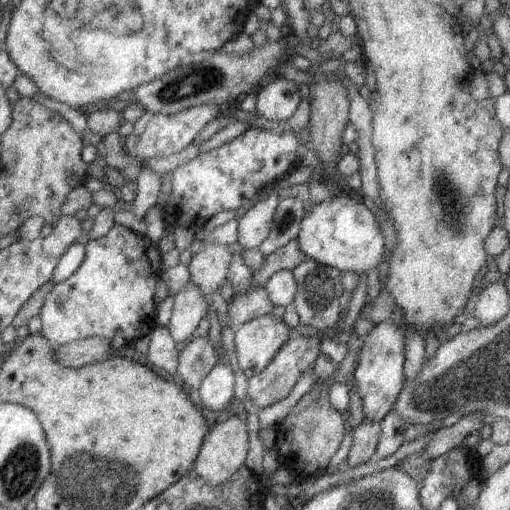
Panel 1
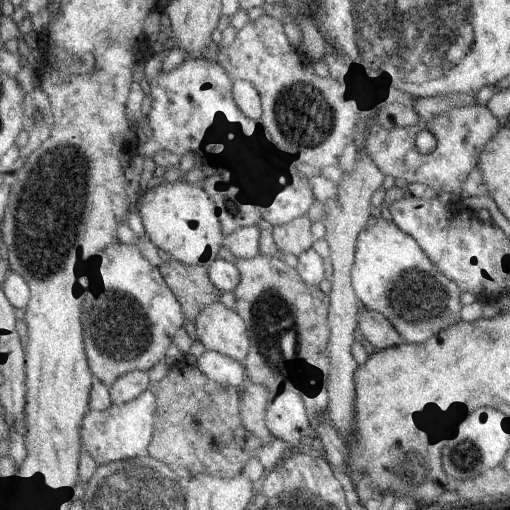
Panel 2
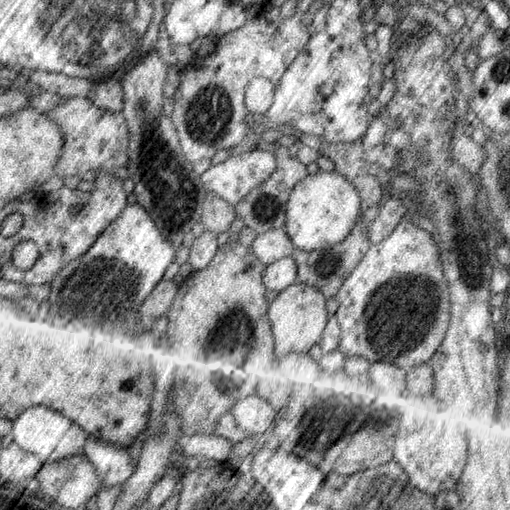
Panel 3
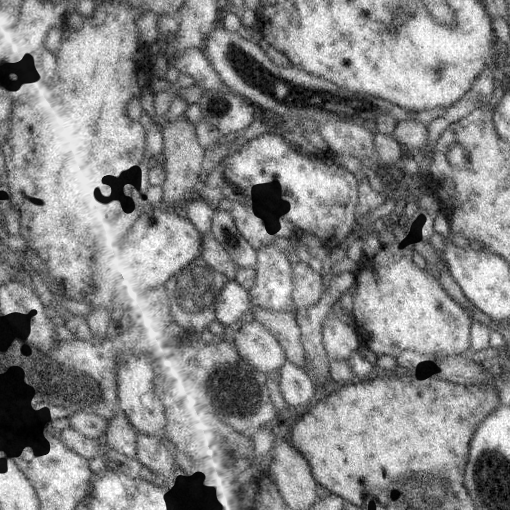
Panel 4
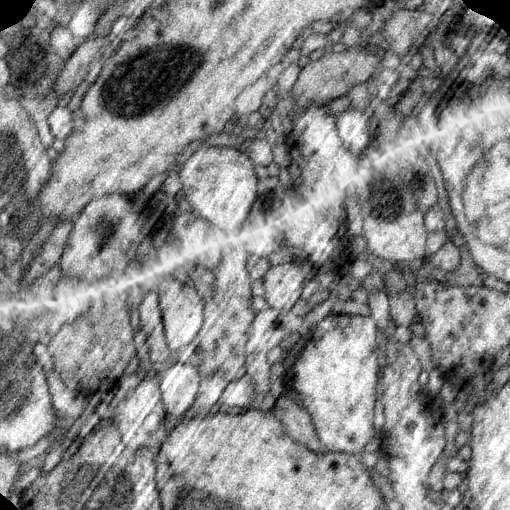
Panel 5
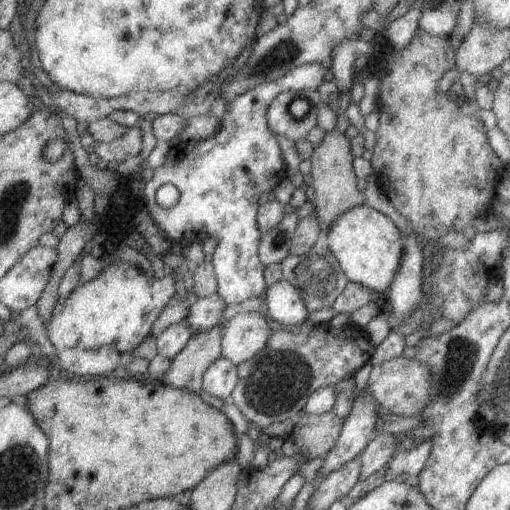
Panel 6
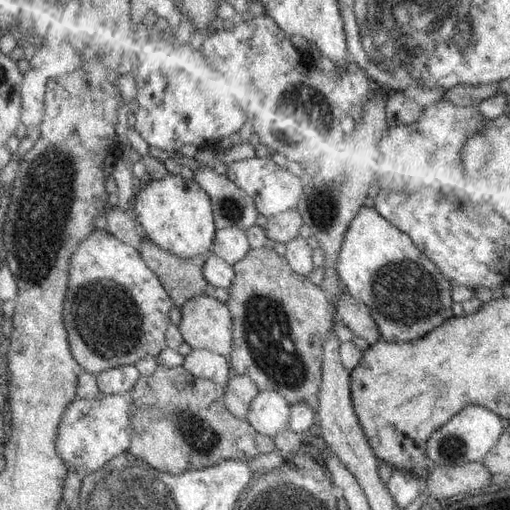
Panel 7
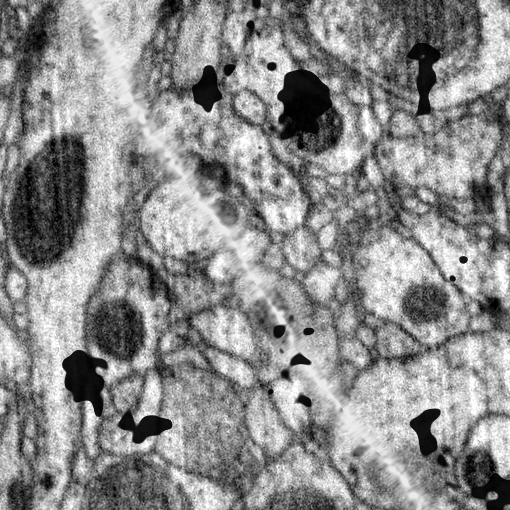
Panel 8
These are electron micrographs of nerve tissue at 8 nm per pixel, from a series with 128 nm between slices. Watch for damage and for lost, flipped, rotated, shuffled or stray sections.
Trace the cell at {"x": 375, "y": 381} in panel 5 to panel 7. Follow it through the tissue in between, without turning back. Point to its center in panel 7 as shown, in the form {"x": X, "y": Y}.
{"x": 409, "y": 296}

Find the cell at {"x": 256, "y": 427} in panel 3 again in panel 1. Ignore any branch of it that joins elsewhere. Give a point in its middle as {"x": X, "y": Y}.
{"x": 217, "y": 388}

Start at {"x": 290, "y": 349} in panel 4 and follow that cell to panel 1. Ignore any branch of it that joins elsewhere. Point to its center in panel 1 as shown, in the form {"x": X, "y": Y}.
{"x": 255, "y": 304}

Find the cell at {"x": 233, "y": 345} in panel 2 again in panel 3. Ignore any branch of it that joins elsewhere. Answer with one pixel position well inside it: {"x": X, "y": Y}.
{"x": 298, "y": 315}

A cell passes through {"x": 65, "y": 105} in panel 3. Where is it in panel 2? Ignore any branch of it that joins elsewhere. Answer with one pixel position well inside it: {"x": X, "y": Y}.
{"x": 462, "y": 133}

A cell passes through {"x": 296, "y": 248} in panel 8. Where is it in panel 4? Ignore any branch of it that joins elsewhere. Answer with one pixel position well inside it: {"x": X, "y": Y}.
{"x": 308, "y": 286}

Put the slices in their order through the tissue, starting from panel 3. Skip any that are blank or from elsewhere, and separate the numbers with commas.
3, 7, 2, 8, 5, 1, 4, 6

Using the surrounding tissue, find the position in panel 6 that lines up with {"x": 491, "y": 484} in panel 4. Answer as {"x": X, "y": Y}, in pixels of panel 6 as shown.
{"x": 21, "y": 476}

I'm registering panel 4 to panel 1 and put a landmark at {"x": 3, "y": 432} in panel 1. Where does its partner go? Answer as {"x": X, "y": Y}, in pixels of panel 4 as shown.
{"x": 509, "y": 440}

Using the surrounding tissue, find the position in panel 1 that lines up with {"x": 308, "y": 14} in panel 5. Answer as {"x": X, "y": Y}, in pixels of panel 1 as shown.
{"x": 381, "y": 47}

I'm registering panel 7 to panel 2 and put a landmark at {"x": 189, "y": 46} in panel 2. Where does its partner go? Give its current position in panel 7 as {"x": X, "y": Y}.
{"x": 193, "y": 51}

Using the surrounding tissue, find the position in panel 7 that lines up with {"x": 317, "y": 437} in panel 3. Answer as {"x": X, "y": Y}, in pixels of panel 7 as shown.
{"x": 193, "y": 434}

